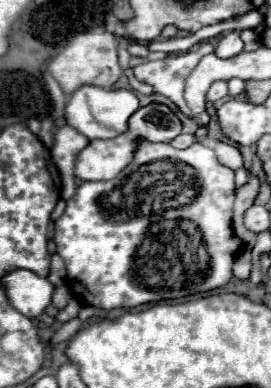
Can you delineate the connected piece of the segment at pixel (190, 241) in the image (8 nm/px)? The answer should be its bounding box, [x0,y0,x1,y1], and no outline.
[54,141,242,311]

